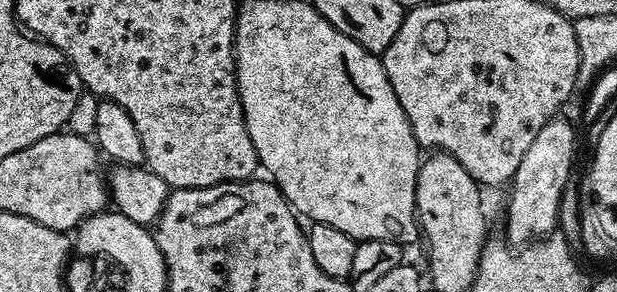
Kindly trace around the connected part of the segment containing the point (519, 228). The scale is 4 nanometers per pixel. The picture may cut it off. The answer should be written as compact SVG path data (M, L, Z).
M551 118L536 134L532 146L520 158L516 174L508 185L510 201L506 204L505 239L514 246L533 244L553 233L558 224L558 207L574 168L574 128L563 118Z

